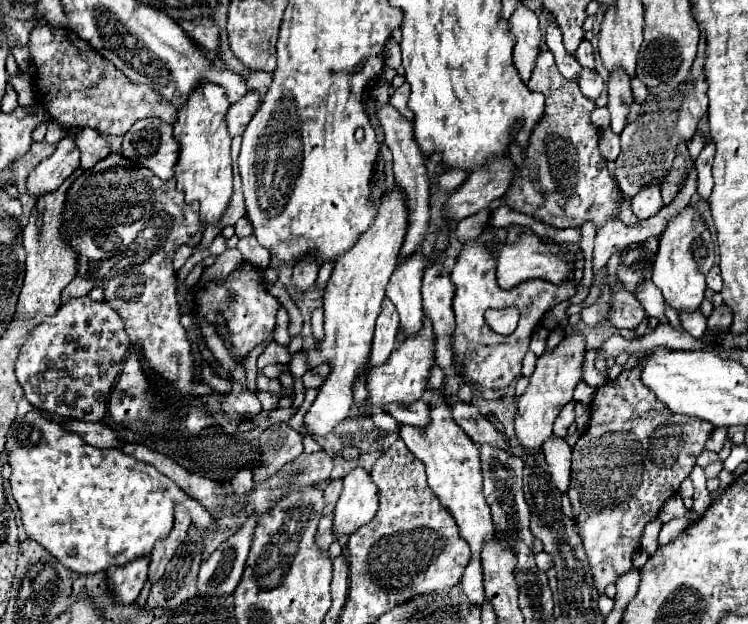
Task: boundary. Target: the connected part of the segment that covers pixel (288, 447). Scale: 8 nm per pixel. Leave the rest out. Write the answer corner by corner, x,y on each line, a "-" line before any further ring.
280,422
272,428
264,430
260,436
260,452
262,452
262,464
254,468
254,482
262,484
268,478
272,478
284,464
292,462
304,452
302,446
302,434
292,430
288,424

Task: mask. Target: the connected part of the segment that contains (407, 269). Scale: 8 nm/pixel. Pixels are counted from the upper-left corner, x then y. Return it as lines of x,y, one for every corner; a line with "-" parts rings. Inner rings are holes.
414,252
404,264
398,264
388,286
386,296
394,302
400,314
400,328
414,336
422,328
422,274
424,274
424,256
422,252

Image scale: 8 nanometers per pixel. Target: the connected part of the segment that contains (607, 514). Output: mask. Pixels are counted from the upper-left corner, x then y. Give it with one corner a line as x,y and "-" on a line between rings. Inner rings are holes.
642,368
624,370
616,380
608,380
594,390
590,404
588,430
580,436
572,450
572,480
568,498
576,514
578,534
584,542
588,562
594,574
594,584
600,594
624,572
632,568
632,554
640,548
640,536
646,522
658,518
662,504
674,496
684,478
690,476
698,454
704,450
714,426
704,420
660,420
662,412
670,410
640,382

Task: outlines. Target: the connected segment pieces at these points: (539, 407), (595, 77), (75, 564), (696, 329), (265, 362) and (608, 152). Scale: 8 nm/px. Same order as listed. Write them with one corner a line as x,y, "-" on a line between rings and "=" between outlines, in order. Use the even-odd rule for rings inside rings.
574,332
572,336
566,336
554,350
544,352
536,360
536,370
530,376
526,392
518,400
518,412
516,412
516,436
526,450
538,452
542,448
542,442
552,436
552,424
556,416
560,414
564,404
572,400
572,392
582,378
584,354
586,354
586,338
580,332
=
582,68
580,70
580,78
578,78
578,84
580,84
580,90
588,96
588,98
598,98
602,88
604,88
604,82
600,78
600,74
592,68
=
36,408
24,416
18,416
12,422
6,438
6,454
12,468
10,490
22,512
24,530
72,572
94,574
150,554
154,542
170,532
176,504
184,504
200,528
216,530
216,524
206,508
198,500
188,498
182,488
178,488
154,466
138,462
134,456
128,456
122,450
94,448
78,434
62,428
62,424
44,418
=
696,310
696,312
680,312
678,314
680,316
680,324
682,324
682,328
688,332
688,334
692,334
694,338
702,338
702,334
704,334
704,330
706,330
706,318
704,318
704,314
700,312
700,310
=
271,342
264,352
257,359
257,366
260,370
273,363
288,365
290,356
287,347
280,346
276,342
=
602,128
600,136
598,136
598,148
604,160
616,160
620,154
620,138
610,130
610,128

